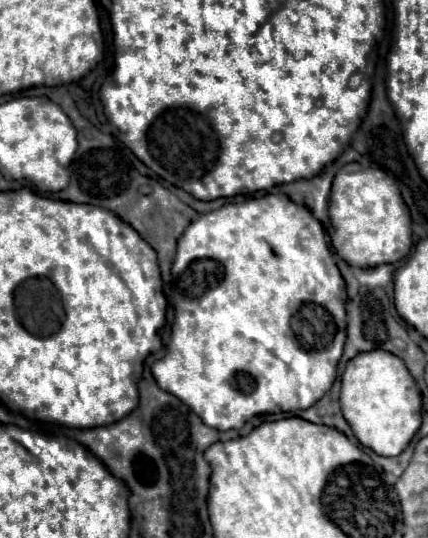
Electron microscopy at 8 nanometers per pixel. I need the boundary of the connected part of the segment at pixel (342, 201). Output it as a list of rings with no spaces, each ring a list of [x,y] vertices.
[[[359,163],[345,165],[333,179],[329,216],[333,230],[329,230],[330,242],[337,255],[353,267],[375,267],[383,263],[395,263],[403,259],[411,249],[411,217],[405,201],[401,201],[401,191],[397,183],[380,167],[362,167]]]

